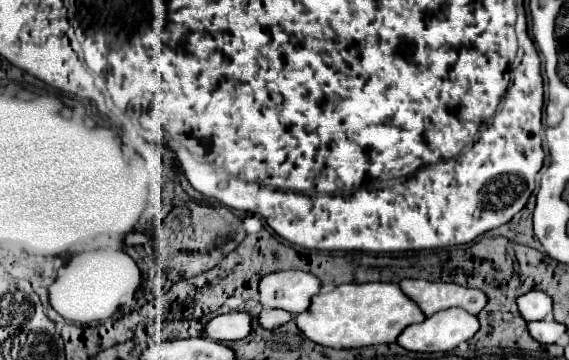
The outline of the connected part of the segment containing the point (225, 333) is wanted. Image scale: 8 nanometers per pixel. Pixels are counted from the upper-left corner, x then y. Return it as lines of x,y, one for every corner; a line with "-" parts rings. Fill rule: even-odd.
226,313
210,319
202,327
202,337
212,341
236,341
250,333
252,317
248,313

